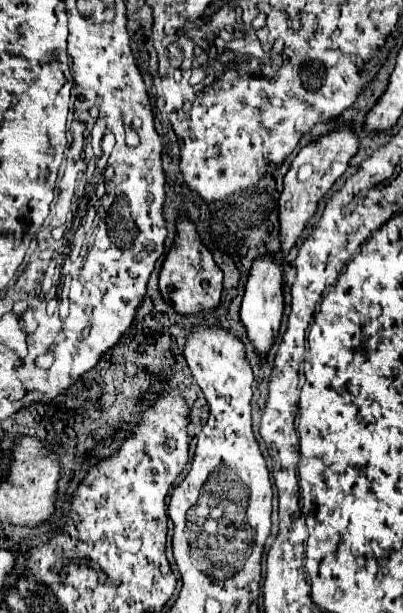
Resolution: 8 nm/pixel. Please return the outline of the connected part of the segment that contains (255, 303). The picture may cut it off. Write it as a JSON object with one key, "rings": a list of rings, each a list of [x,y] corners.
{"rings":[[[261,256],[253,262],[239,316],[257,356],[265,358],[275,342],[281,316],[283,316],[283,270],[281,270],[281,262],[277,256]]]}

